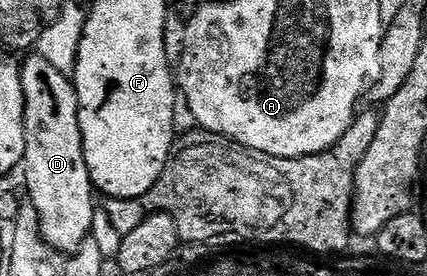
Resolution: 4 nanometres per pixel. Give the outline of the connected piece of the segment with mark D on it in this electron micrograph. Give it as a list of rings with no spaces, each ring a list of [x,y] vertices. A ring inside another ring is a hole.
[[[37,54],[28,55],[27,58],[19,69],[25,130],[21,176],[23,180],[27,179],[26,199],[37,210],[39,232],[45,242],[58,252],[74,254],[92,235],[95,212],[97,216],[96,193],[83,153],[79,99],[72,77],[61,74],[61,70]]]

